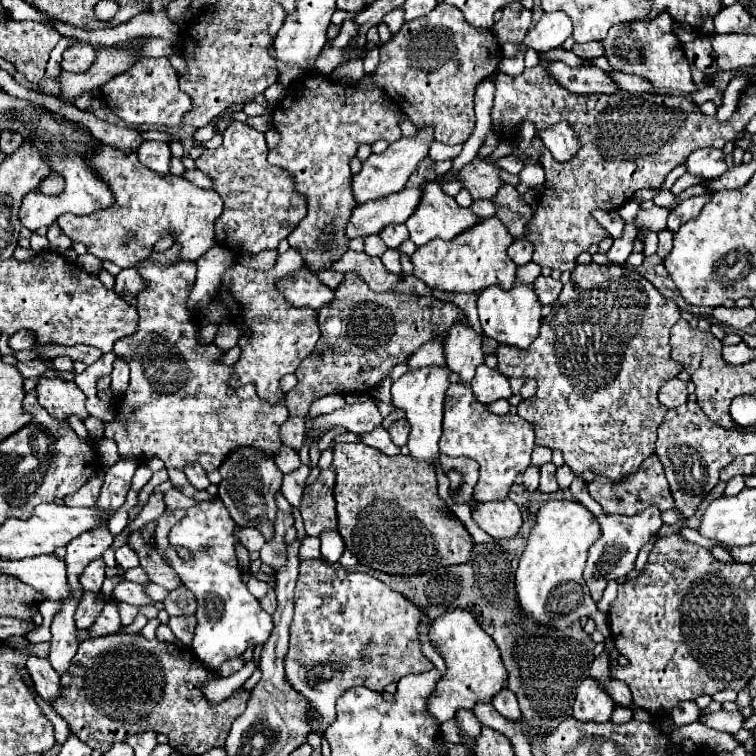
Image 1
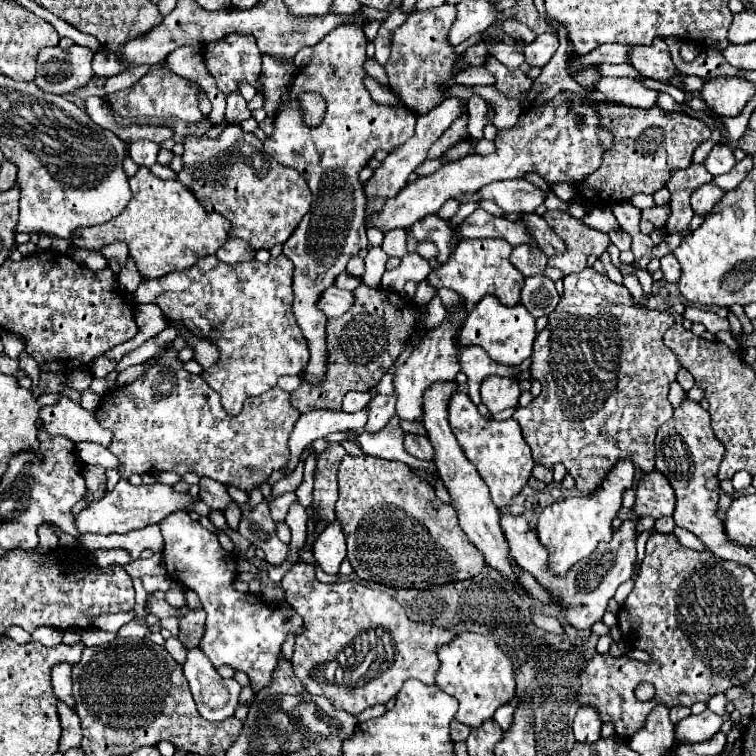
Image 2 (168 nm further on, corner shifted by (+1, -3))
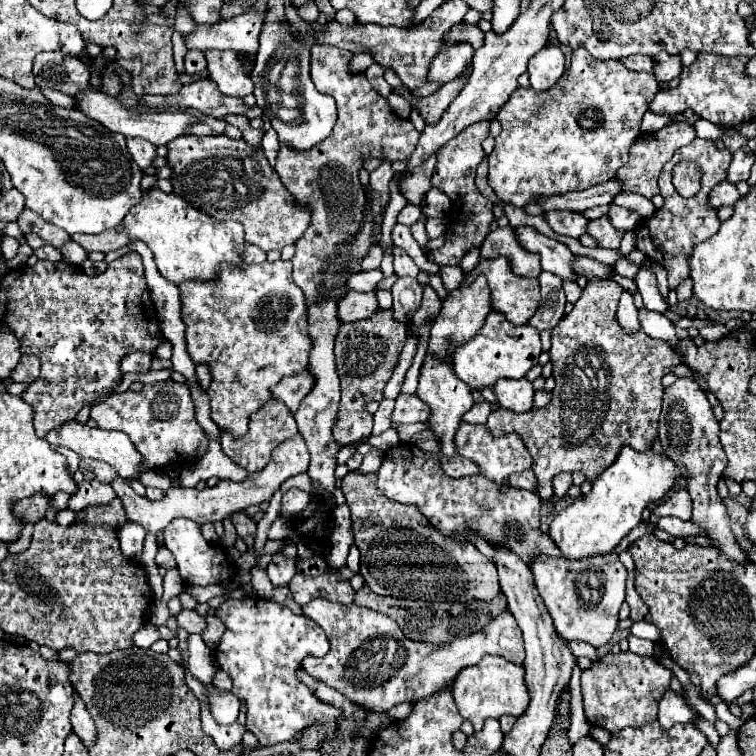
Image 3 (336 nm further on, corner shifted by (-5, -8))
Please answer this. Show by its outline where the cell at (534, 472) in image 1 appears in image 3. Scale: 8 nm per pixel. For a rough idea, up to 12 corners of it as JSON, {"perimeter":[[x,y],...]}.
{"perimeter":[[561,472],[553,478],[557,498],[563,498],[571,486],[571,474]]}

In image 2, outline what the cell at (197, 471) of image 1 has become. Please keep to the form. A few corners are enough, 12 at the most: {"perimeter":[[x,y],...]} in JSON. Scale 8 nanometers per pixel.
{"perimeter":[[203,477],[199,497],[213,511],[225,513],[231,497],[227,487]]}

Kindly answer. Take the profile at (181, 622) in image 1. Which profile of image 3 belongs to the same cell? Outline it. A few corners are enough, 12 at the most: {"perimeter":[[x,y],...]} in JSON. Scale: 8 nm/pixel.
{"perimeter":[[207,616],[207,628],[201,632],[205,644],[215,648],[225,632],[217,616]]}

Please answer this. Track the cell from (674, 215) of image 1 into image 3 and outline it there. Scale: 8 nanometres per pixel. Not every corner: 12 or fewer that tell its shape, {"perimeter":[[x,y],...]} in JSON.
{"perimeter":[[731,182],[717,184],[709,194],[713,208],[733,206],[739,192]]}

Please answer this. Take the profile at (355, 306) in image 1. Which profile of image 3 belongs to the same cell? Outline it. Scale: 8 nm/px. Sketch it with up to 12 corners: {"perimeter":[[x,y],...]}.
{"perimeter":[[393,310],[341,324],[339,444],[371,434],[409,322]]}

